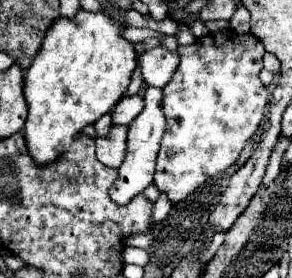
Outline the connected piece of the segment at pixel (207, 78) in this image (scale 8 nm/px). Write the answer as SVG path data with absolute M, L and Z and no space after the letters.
M231 29L215 31L197 39L191 45L179 45L177 53L181 61L171 81L163 87L163 111L167 117L167 133L163 135L155 167L155 185L159 187L159 191L165 191L169 195L171 203L183 201L203 181L207 181L207 177L225 171L229 165L237 161L241 149L263 122L269 97L267 87L259 81L265 47L253 33L239 35Z

